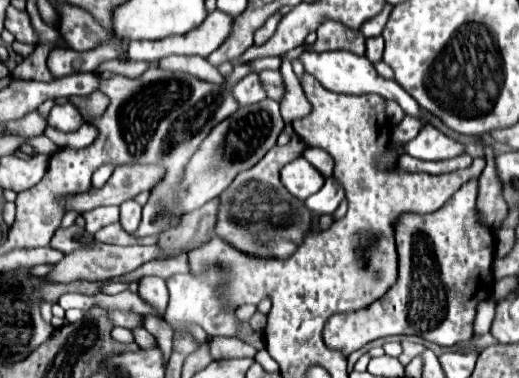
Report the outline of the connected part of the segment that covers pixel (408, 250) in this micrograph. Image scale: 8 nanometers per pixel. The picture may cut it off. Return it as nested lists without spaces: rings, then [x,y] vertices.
[[[478,180],[466,182],[440,210],[432,214],[402,214],[396,224],[398,246],[398,280],[396,284],[370,306],[330,316],[324,324],[324,344],[332,350],[340,350],[350,356],[368,342],[396,334],[416,334],[438,346],[466,344],[472,338],[472,324],[476,306],[490,296],[492,290],[492,260],[494,260],[494,236],[476,218]]]

